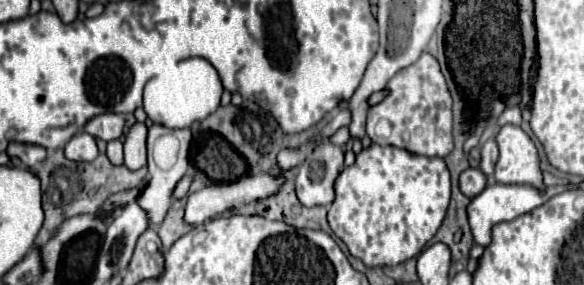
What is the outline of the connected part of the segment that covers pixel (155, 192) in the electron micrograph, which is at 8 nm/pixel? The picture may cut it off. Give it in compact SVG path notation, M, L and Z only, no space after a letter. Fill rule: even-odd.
M153 125L149 127L149 135L147 135L147 151L149 151L149 179L141 191L141 195L137 197L139 207L147 213L147 219L151 225L159 225L163 223L169 205L173 201L173 191L175 185L181 181L181 177L187 173L189 169L189 143L191 143L191 131L189 129L169 129L163 125ZM171 133L179 139L181 147L179 147L179 155L177 155L177 163L169 169L169 171L161 171L159 167L153 165L151 159L151 149L157 137Z

